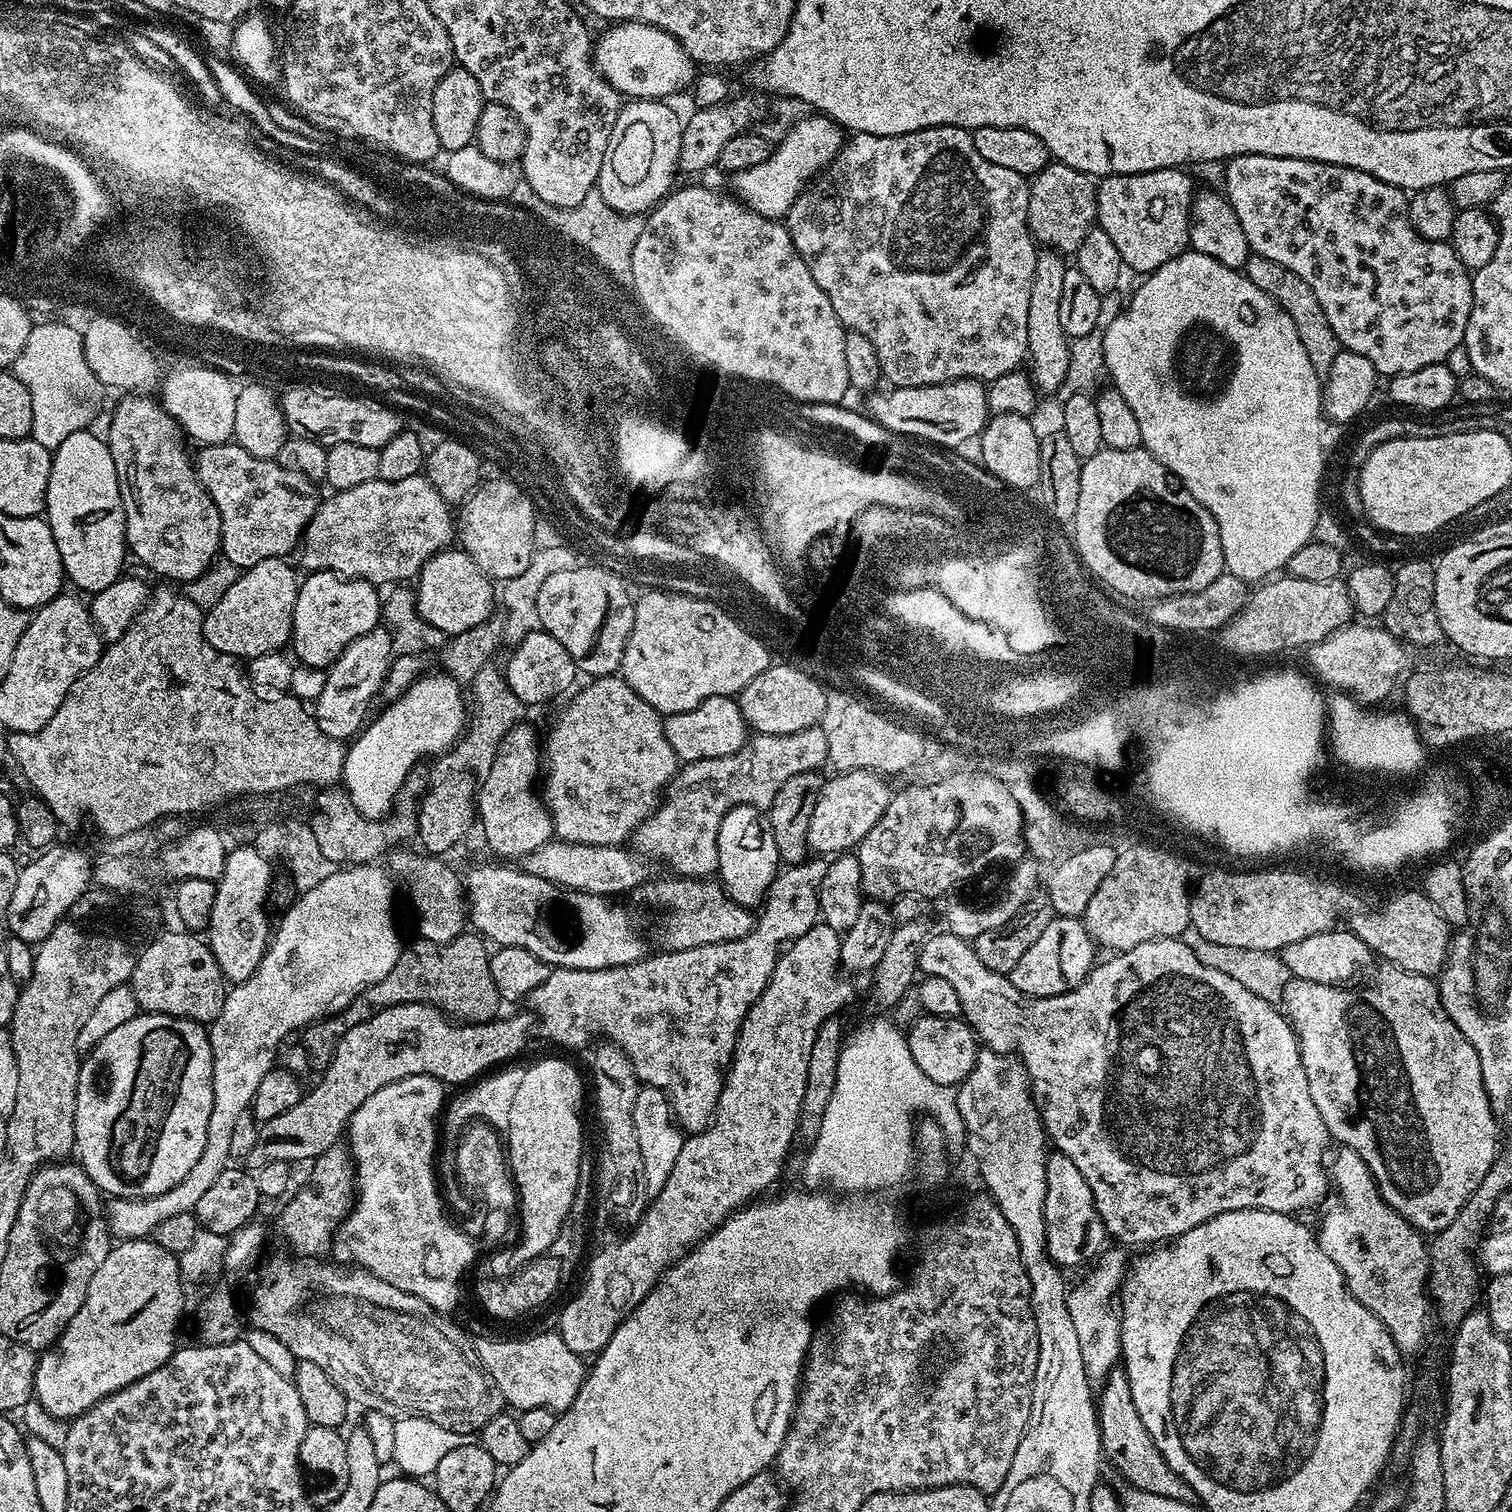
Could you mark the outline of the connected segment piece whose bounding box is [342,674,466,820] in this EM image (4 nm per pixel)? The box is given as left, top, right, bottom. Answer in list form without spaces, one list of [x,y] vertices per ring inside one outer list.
[[[428,674],[421,675],[419,680],[413,682],[412,685],[407,688],[407,690],[402,693],[399,698],[391,701],[387,706],[389,708],[384,708],[376,717],[373,715],[371,719],[367,721],[366,727],[347,745],[344,754],[344,774],[342,777],[343,787],[346,789],[348,796],[354,802],[354,806],[361,812],[364,817],[368,820],[383,820],[389,812],[392,811],[396,798],[399,796],[401,790],[404,789],[404,783],[409,774],[411,774],[417,767],[416,764],[420,759],[423,758],[427,752],[434,752],[433,754],[443,754],[447,752],[453,745],[456,744],[458,740],[461,739],[462,733],[466,728],[466,714],[464,718],[464,698],[466,702],[466,696],[464,696],[460,691],[462,691],[462,685],[459,680],[456,679],[455,675],[443,674],[444,676],[428,676]]]

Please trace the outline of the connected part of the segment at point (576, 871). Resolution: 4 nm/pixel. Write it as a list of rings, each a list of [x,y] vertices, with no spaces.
[[[559,838],[547,840],[530,855],[523,857],[524,871],[538,878],[546,878],[561,888],[573,888],[579,892],[589,892],[609,898],[619,897],[619,892],[631,893],[632,889],[649,879],[648,868],[639,860],[639,855],[631,856],[627,847],[590,846],[589,844],[571,844]]]

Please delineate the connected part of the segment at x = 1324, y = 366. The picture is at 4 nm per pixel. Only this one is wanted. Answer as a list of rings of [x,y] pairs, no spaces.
[[[1255,254],[1249,255],[1242,271],[1250,278],[1250,282],[1254,282],[1254,286],[1258,286],[1258,290],[1270,294],[1279,302],[1280,308],[1290,314],[1298,330],[1298,338],[1302,338],[1306,358],[1310,358],[1316,373],[1328,373],[1330,362],[1334,362],[1334,358],[1342,349],[1334,330],[1330,330],[1330,322],[1326,322],[1326,314],[1322,314],[1322,306],[1318,306],[1318,298],[1314,298],[1314,290],[1310,290],[1310,286],[1306,286],[1306,282],[1302,282],[1302,278],[1294,274],[1294,270],[1286,270],[1286,266],[1278,266],[1278,262],[1270,262],[1270,258]]]

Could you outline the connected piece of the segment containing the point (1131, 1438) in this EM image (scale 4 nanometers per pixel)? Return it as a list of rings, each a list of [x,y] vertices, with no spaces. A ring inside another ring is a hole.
[[[1123,1367],[1113,1368],[1108,1379],[1104,1381],[1098,1392],[1098,1415],[1100,1417],[1100,1446],[1105,1457],[1116,1464],[1116,1468],[1128,1479],[1133,1488],[1141,1488],[1143,1492],[1158,1494],[1162,1498],[1174,1498],[1178,1502],[1196,1504],[1196,1489],[1170,1468],[1166,1458],[1158,1450],[1154,1438],[1150,1438],[1150,1430],[1146,1430],[1146,1422],[1142,1422],[1142,1414],[1138,1414],[1138,1406],[1134,1406],[1134,1394],[1130,1394],[1130,1382]]]

